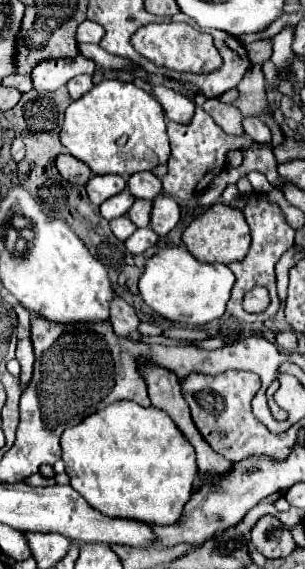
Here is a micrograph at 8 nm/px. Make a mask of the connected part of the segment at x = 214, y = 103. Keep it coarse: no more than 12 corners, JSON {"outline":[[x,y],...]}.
{"outline":[[218,97],[202,103],[202,109],[228,135],[244,135],[242,113]]}

